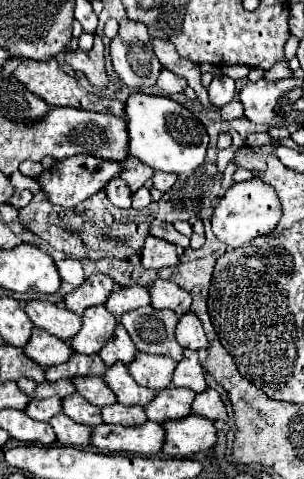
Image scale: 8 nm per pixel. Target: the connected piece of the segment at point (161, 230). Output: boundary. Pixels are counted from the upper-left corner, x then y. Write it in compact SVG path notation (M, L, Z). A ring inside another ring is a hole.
M154 219L154 221L152 221L152 227L150 227L150 235L158 237L158 239L164 239L164 241L176 245L176 247L180 247L180 251L188 249L188 245L190 245L188 237L180 235L180 233L174 229L174 225L172 225L172 223L166 223L166 221Z

